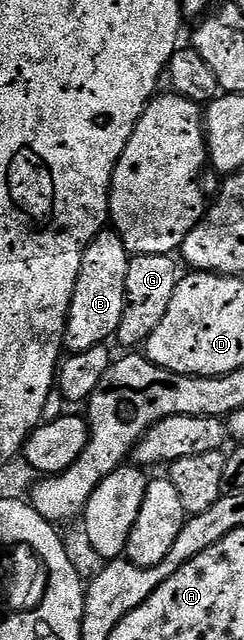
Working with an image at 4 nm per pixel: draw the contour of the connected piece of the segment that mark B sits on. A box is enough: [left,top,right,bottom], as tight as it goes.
[64,228,130,354]

